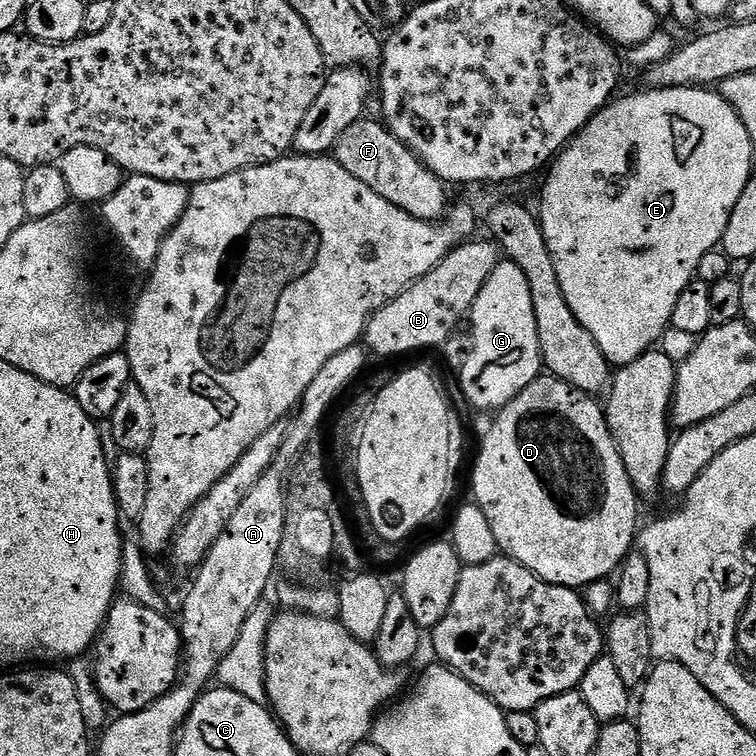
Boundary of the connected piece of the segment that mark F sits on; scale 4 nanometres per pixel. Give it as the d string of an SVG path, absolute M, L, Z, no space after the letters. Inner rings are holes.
M362 118L338 138L334 149L335 160L354 178L366 182L374 194L382 194L386 202L394 202L414 218L437 221L445 215L450 199L444 193L445 181L438 179L400 139L388 131L379 119Z

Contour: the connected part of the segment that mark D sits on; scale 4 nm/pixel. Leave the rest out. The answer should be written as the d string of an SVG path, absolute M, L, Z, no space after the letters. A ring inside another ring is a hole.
M541 374L534 382L530 382L530 386L526 386L526 390L522 390L522 394L518 394L504 408L499 409L495 416L496 421L489 426L488 433L480 444L480 453L476 456L476 465L472 468L471 499L481 508L487 521L490 522L497 549L511 560L517 560L522 566L526 566L538 578L563 588L584 590L599 580L608 580L619 569L620 563L625 560L629 552L633 551L637 543L636 503L638 503L638 497L630 482L630 474L626 474L626 466L622 462L618 446L608 429L608 418L601 401L595 396L589 396L588 393L570 386L557 376Z

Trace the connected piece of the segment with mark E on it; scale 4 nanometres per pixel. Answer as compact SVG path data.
M704 86L645 87L643 91L632 92L629 96L617 95L601 108L598 114L594 114L594 118L590 118L590 122L582 131L576 133L560 149L547 169L548 177L544 180L544 189L540 192L540 208L538 207L540 229L546 238L550 258L554 258L554 270L558 270L558 282L562 282L562 294L570 310L574 310L574 318L578 318L578 322L582 322L582 326L590 330L594 342L598 342L604 355L616 366L634 362L645 352L659 345L660 339L664 337L664 331L672 323L678 294L686 290L689 282L697 279L698 262L702 262L702 257L721 247L726 234L726 222L730 222L730 214L734 214L734 206L738 206L742 190L746 190L748 181L754 176L752 172L754 146L750 142L750 134L746 134L746 126L742 126L742 118L738 118L734 106L730 106L730 102L726 102L719 91L709 90Z

